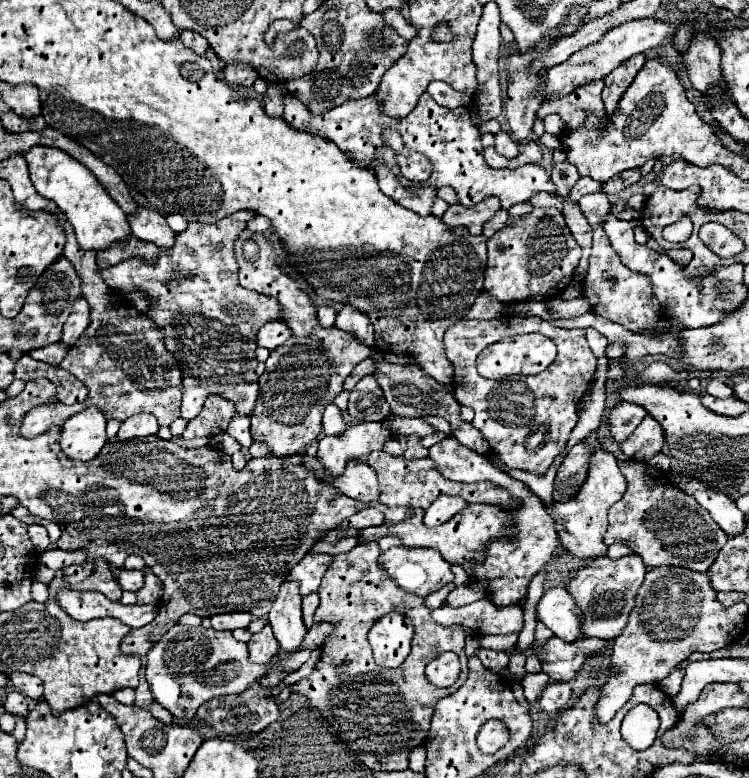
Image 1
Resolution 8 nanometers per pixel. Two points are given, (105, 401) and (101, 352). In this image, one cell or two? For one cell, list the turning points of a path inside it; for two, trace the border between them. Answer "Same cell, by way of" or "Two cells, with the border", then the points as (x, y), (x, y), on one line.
Same cell, by way of (95, 376)

